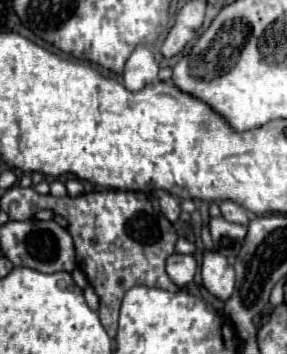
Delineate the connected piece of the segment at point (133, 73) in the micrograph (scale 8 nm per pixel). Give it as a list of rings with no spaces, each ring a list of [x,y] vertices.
[[[138,46],[126,62],[124,86],[132,92],[158,82],[158,64],[146,46]]]

